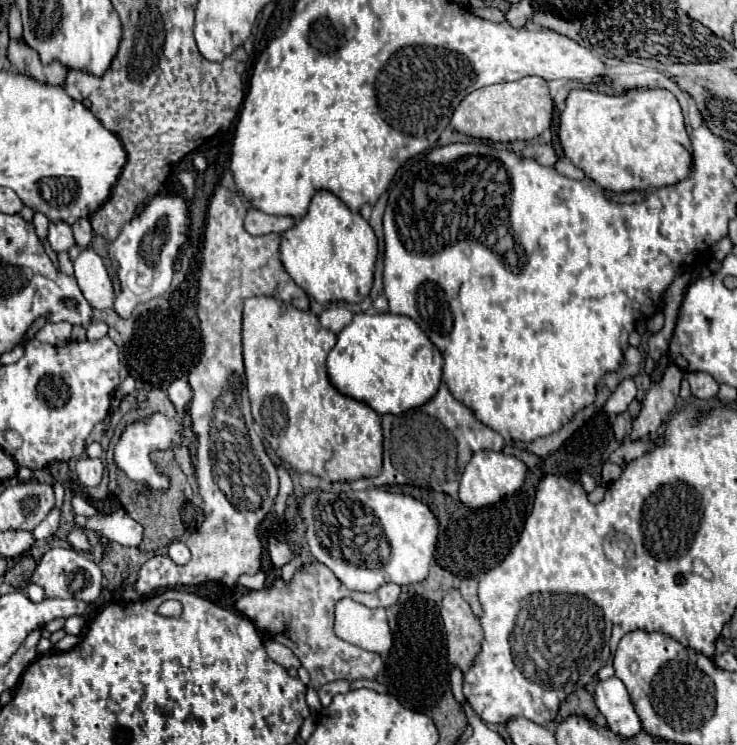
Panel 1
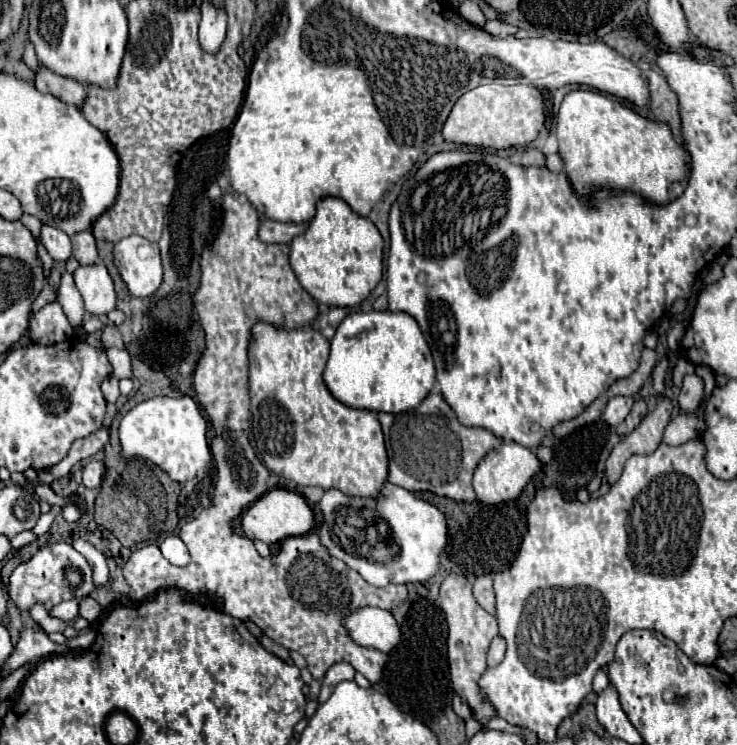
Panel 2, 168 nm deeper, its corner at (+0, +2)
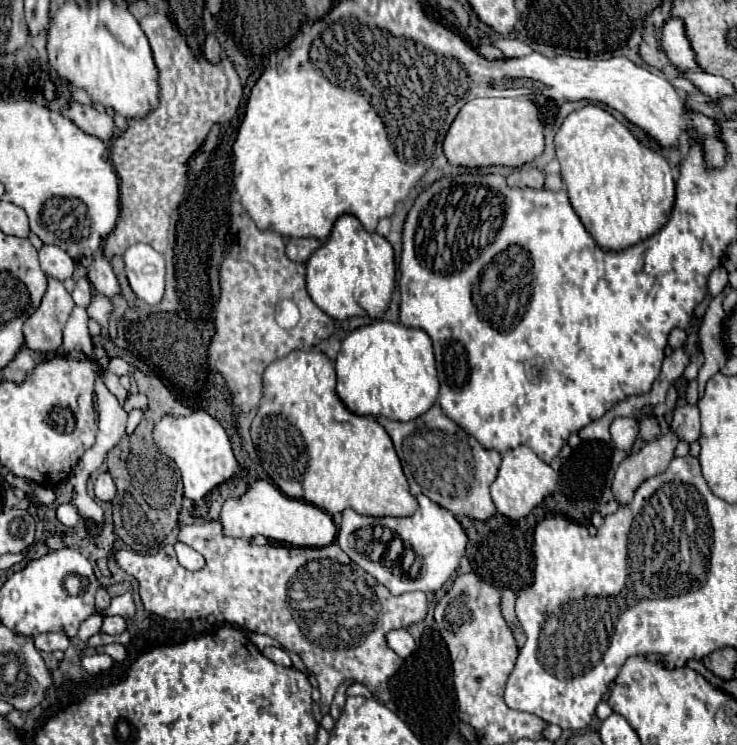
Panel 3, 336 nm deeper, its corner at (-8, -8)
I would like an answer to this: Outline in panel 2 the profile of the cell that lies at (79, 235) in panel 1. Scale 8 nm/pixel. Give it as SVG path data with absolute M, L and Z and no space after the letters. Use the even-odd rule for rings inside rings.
M90 230L86 232L78 232L72 238L72 246L74 246L74 258L82 264L82 266L90 266L90 264L98 264L98 252L96 252L96 242Z

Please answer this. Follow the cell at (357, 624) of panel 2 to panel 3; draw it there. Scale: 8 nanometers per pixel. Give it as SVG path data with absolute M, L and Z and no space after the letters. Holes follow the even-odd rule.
M392 630L390 634L386 634L386 644L388 644L390 650L394 650L400 658L410 656L410 652L414 650L414 638L412 638L406 630Z

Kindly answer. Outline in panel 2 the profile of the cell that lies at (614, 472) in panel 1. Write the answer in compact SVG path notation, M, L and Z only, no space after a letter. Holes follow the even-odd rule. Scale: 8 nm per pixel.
M662 398L660 404L656 406L656 410L652 410L642 422L640 426L628 434L622 442L618 442L612 452L610 452L610 458L606 460L606 480L610 484L614 484L622 470L624 470L624 462L634 456L634 454L652 454L658 444L662 442L662 434L664 434L664 428L668 426L670 422L670 416L672 416L672 402L668 398Z

